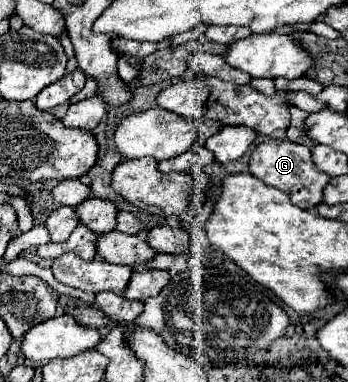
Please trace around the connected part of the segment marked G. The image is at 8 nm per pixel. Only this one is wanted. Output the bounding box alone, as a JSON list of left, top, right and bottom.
[249,139,331,211]

